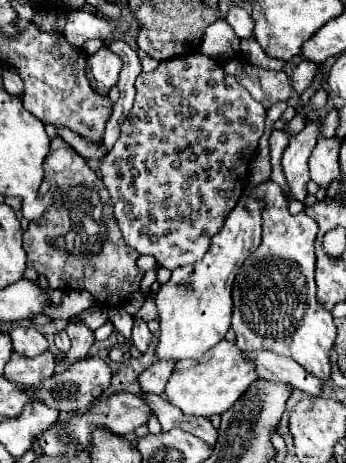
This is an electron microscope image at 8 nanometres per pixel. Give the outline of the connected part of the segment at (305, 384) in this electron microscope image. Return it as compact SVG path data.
M246 352L248 358L256 362L256 368L260 370L260 376L264 380L284 382L292 388L298 388L310 396L320 396L324 382L316 378L314 374L306 372L298 362L292 358L284 358L274 352Z

